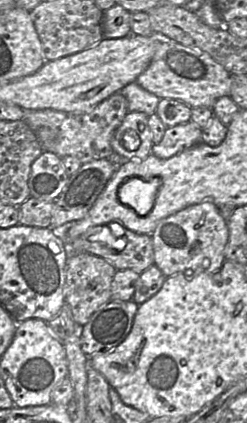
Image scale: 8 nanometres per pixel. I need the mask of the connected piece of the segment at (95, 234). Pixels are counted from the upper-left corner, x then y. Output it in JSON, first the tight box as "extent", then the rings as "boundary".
{"extent":[69,222,155,274],"boundary":[[[118,222],[108,225],[95,226],[84,234],[70,240],[69,251],[87,252],[99,256],[111,263],[117,270],[131,269],[141,274],[150,266],[155,264],[153,241],[151,236],[137,234],[125,229]]]}

